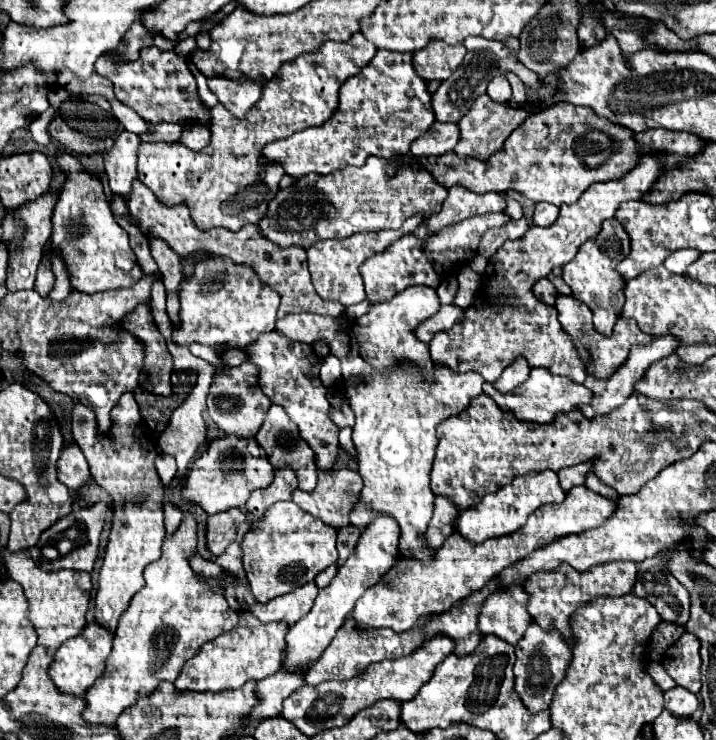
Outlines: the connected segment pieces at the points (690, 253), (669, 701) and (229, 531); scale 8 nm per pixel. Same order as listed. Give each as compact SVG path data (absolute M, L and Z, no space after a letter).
M678 250L678 252L672 252L666 262L664 262L664 268L674 272L674 274L684 274L686 268L700 256L700 252L694 252L694 250Z
M674 686L664 692L664 708L674 712L676 716L688 718L698 708L698 696L682 686Z
M232 508L220 514L214 514L208 518L208 550L212 554L222 554L224 548L228 548L232 542L238 540L238 526L246 524L246 510L244 508Z

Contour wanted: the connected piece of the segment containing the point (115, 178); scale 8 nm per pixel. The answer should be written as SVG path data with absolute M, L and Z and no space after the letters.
M122 132L116 138L114 148L104 152L104 170L110 180L110 190L114 194L122 194L124 198L128 198L132 180L138 176L136 172L138 146L140 146L140 138L136 134Z

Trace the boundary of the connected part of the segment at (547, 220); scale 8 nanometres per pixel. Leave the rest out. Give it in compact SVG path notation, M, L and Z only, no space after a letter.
M538 202L536 208L534 208L534 216L532 216L532 222L536 226L550 226L554 224L558 218L558 206L554 204L548 204L548 202Z

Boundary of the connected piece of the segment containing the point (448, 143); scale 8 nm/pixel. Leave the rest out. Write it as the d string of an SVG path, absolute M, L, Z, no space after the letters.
M434 122L424 136L414 140L410 152L412 156L442 156L452 152L458 142L458 126Z

